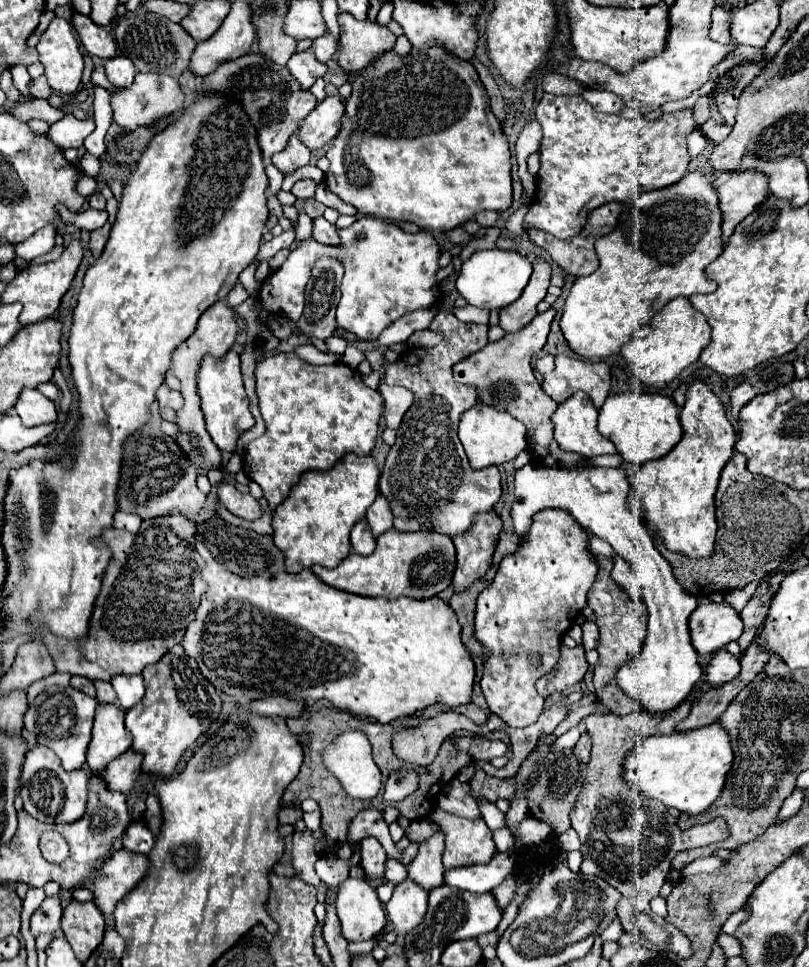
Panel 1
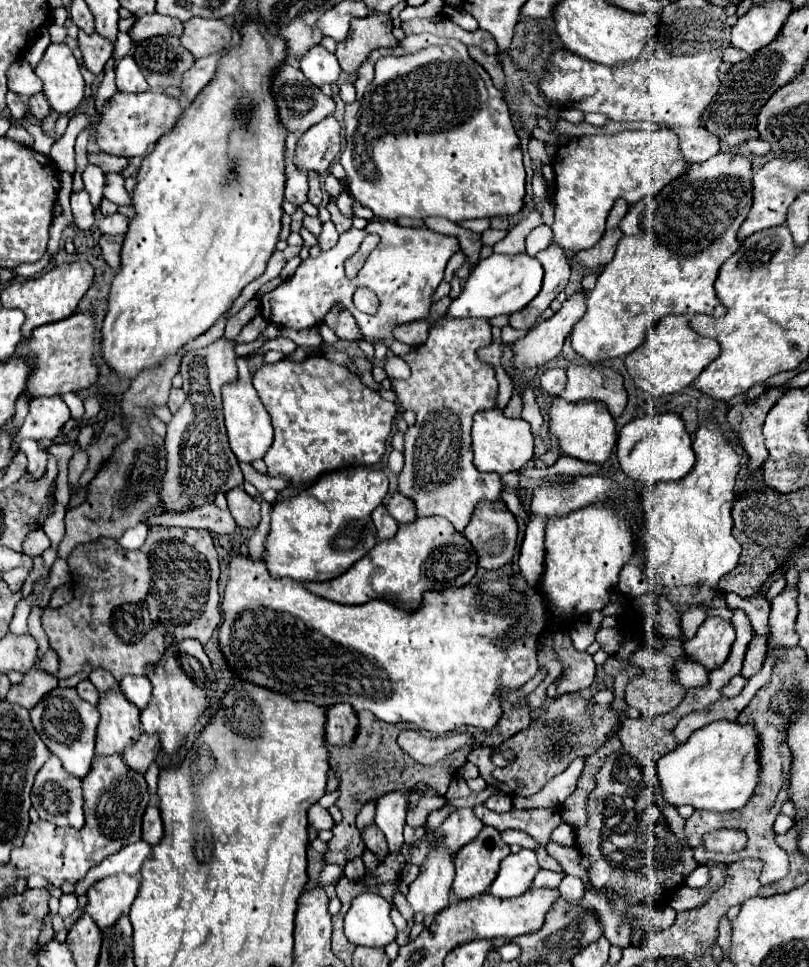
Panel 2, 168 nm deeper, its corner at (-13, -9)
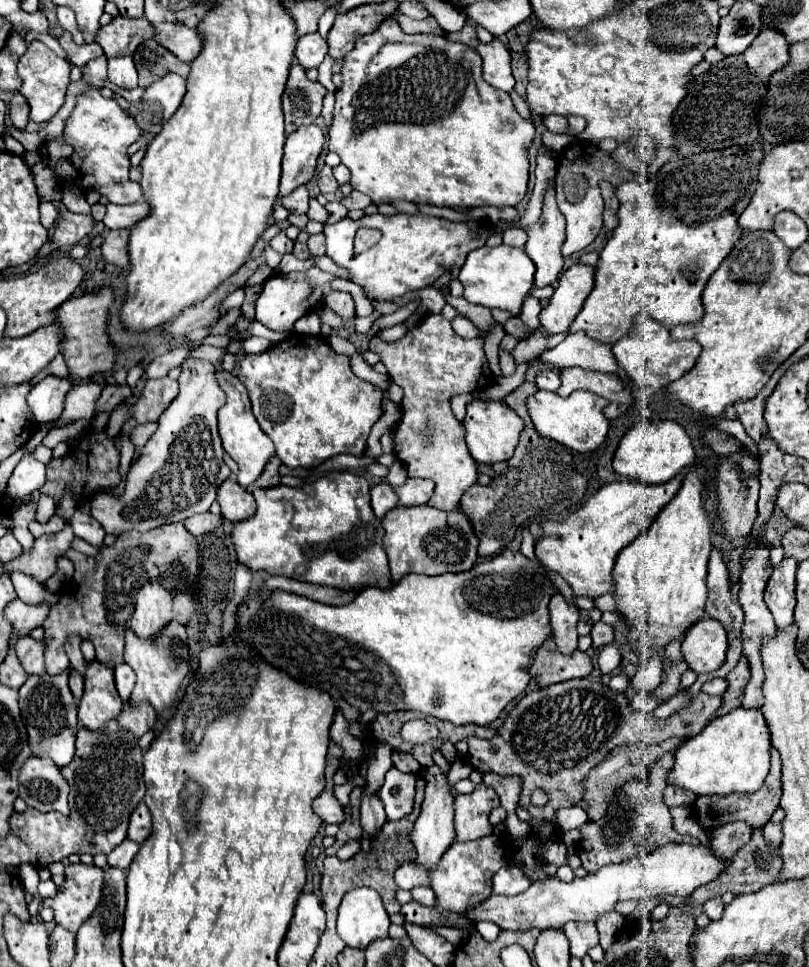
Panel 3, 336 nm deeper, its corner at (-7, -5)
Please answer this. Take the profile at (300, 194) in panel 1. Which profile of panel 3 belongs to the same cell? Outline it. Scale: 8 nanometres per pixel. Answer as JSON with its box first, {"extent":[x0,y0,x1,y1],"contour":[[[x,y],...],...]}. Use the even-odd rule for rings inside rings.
{"extent":[283,64,323,134],"contour":[[[299,64],[291,66],[289,82],[283,94],[283,112],[285,112],[285,134],[295,132],[299,126],[313,124],[321,114],[323,86],[319,82],[311,82],[305,76],[305,70]]]}

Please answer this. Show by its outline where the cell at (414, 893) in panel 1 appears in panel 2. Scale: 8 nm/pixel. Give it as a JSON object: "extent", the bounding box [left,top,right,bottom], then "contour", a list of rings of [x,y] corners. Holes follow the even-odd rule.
{"extent":[407,830,453,916],"contour":[[[427,830],[431,840],[431,852],[421,864],[419,876],[409,884],[407,902],[415,914],[435,916],[447,906],[451,884],[453,884],[453,860],[443,848],[437,848],[433,830]]]}

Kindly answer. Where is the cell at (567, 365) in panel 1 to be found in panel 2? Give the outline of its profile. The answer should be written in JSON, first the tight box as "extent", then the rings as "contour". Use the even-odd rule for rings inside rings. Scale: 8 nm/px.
{"extent":[559,366,627,418],"contour":[[[569,366],[567,388],[559,396],[567,402],[599,400],[607,404],[613,418],[627,406],[623,376],[607,366]]]}

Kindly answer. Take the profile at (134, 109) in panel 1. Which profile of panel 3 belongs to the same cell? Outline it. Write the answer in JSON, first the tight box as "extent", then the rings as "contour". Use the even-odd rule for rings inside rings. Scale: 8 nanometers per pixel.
{"extent":[53,55,141,204],"contour":[[[102,55],[90,61],[82,68],[82,78],[85,88],[75,102],[73,112],[65,120],[63,140],[65,144],[75,148],[75,154],[57,160],[53,166],[53,178],[63,188],[73,192],[75,196],[83,196],[89,190],[97,190],[107,196],[113,204],[133,204],[141,198],[141,186],[129,182],[131,162],[127,158],[127,148],[139,138],[141,130],[135,124],[133,116],[119,108],[115,100],[107,100],[101,96],[100,89],[107,80],[107,58]]]}

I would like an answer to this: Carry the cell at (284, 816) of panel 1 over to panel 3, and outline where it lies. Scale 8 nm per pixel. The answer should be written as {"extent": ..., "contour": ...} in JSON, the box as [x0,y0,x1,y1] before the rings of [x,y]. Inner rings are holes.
{"extent":[313,790,345,824],"contour":[[[323,790],[315,800],[313,800],[313,810],[317,816],[323,818],[325,824],[341,824],[345,818],[343,806],[337,802],[333,790]]]}

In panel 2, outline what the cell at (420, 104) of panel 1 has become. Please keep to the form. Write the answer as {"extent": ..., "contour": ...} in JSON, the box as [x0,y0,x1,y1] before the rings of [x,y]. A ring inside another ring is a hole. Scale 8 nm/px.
{"extent":[339,44,525,224],"contour":[[[443,44],[443,46],[431,46],[425,50],[419,50],[415,54],[407,56],[387,56],[375,64],[375,78],[367,86],[363,98],[355,100],[353,104],[347,104],[345,108],[345,150],[339,158],[341,166],[345,168],[347,174],[347,188],[349,194],[361,202],[363,206],[371,208],[373,214],[379,220],[391,220],[395,222],[397,218],[417,218],[425,220],[429,216],[439,216],[447,218],[455,224],[463,220],[475,220],[475,218],[493,218],[493,216],[513,216],[523,208],[523,196],[525,196],[525,166],[523,166],[523,154],[519,146],[519,136],[517,136],[514,126],[501,128],[493,124],[491,114],[487,110],[487,88],[477,70],[473,68],[473,62],[467,60],[457,52],[457,48]]]}

